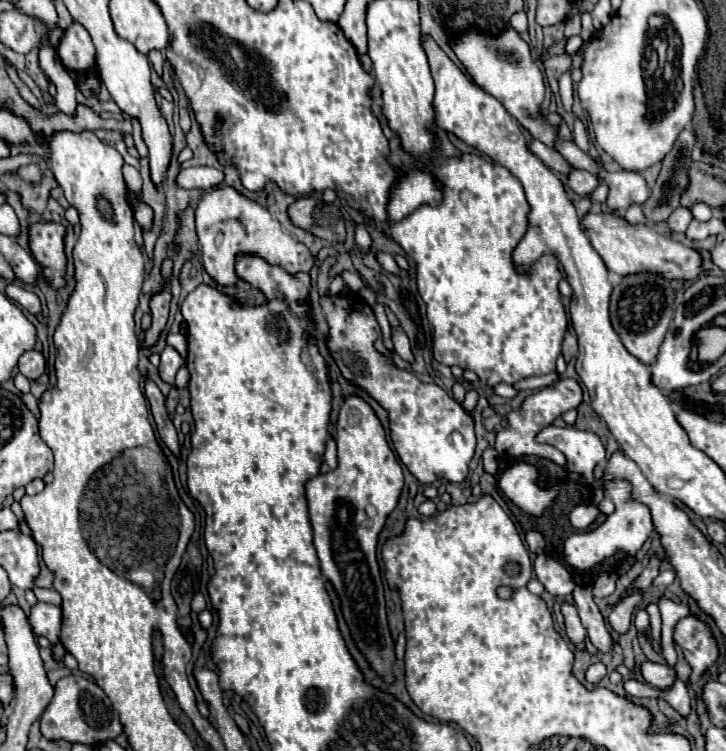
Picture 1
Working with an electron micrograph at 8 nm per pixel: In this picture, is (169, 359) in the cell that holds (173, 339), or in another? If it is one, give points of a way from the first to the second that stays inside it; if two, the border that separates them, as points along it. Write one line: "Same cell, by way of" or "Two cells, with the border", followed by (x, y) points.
Two cells, with the border (167, 347), (174, 348), (174, 350), (176, 350), (176, 352), (179, 352), (180, 356), (182, 356), (183, 359), (185, 359)

